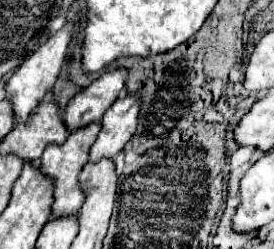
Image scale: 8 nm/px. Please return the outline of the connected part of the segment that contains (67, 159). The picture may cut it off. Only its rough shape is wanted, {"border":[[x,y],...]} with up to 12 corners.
{"border":[[100,124],[46,146],[40,170],[54,180],[52,218],[78,214],[78,174]]}

